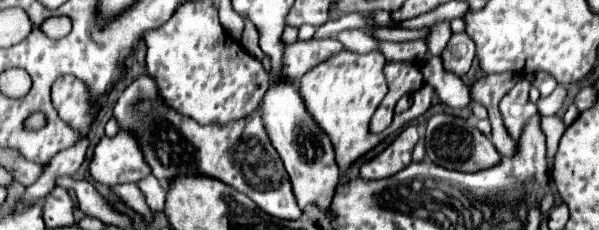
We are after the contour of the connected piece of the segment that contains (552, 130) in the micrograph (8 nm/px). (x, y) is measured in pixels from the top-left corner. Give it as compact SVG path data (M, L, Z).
M539 114L539 118L541 118L541 130L543 130L545 136L547 136L547 160L549 160L549 164L551 164L553 158L555 158L557 144L559 144L559 140L561 140L563 132L565 132L565 124L563 124L563 120L557 118L557 116L543 116L543 114Z

